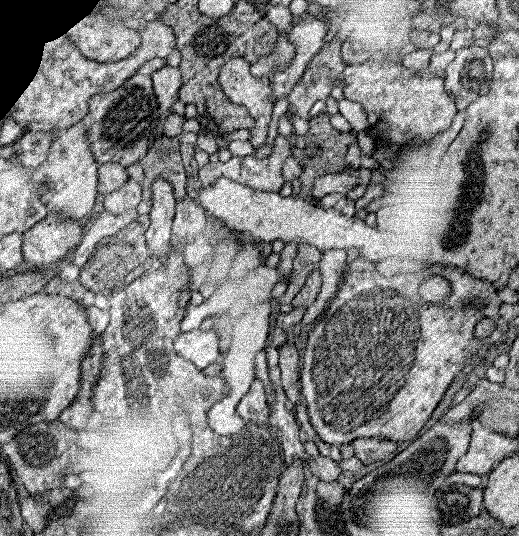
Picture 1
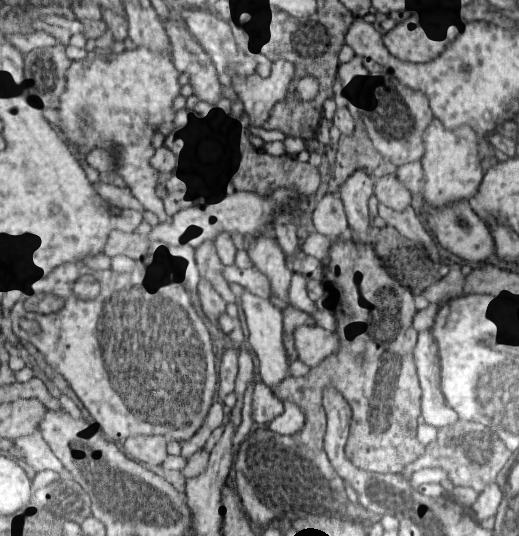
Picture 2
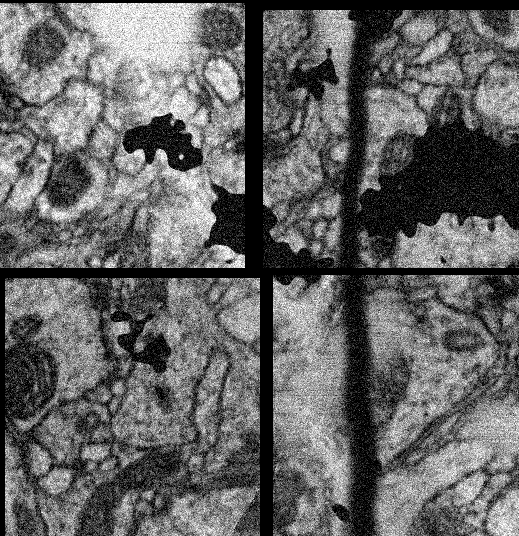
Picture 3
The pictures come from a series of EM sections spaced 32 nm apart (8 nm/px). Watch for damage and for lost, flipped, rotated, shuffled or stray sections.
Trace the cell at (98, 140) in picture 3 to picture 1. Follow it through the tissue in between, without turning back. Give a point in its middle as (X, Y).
(110, 176)

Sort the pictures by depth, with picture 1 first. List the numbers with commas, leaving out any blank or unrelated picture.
1, 2, 3

